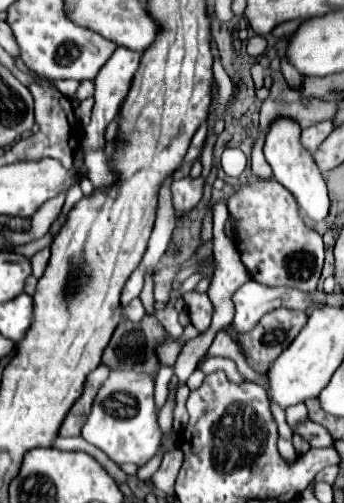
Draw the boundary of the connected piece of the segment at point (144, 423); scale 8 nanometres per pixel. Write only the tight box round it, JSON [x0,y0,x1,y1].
[83,369,161,467]

